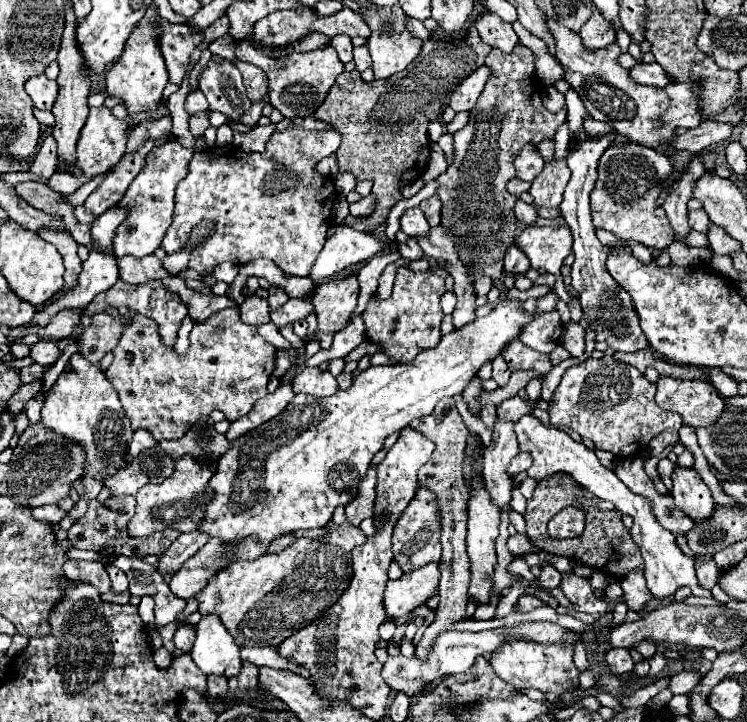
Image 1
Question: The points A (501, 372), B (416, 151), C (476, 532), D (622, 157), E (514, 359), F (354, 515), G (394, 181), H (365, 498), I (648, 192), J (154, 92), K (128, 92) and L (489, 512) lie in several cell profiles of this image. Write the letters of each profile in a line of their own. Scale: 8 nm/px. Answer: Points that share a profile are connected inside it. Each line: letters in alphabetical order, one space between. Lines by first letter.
A
B G
C L
D I
E
F H
J K

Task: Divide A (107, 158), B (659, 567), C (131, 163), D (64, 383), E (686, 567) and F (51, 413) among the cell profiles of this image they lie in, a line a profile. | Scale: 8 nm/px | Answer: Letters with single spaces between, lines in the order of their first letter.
A
B E
C
D F

